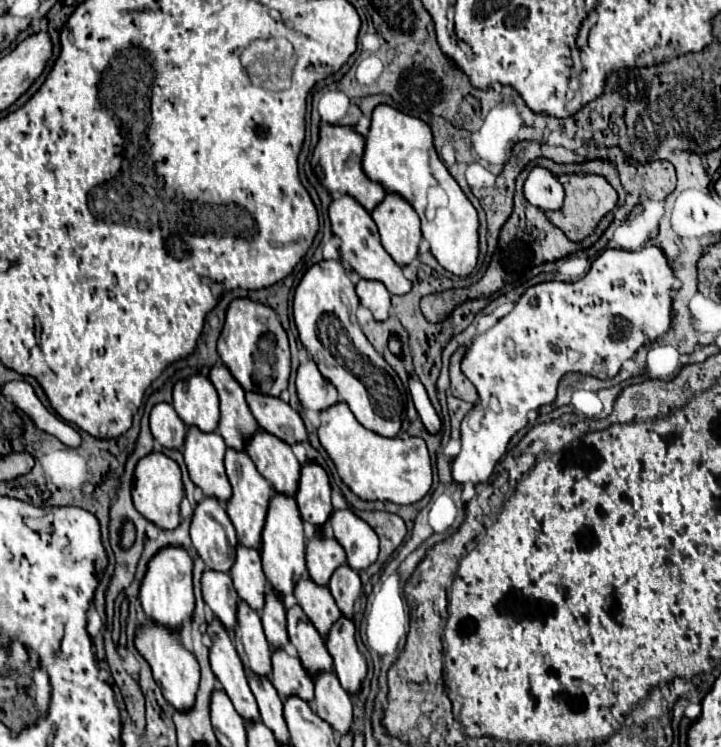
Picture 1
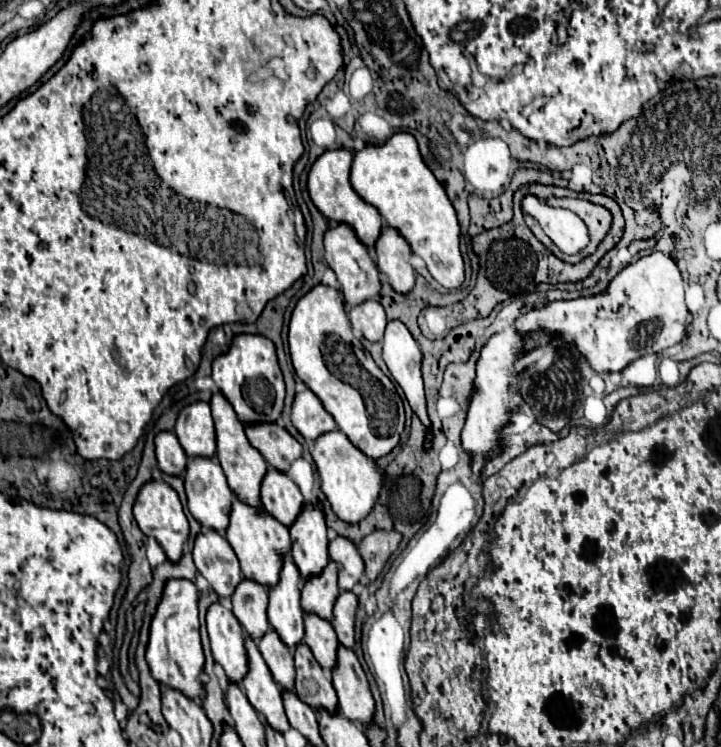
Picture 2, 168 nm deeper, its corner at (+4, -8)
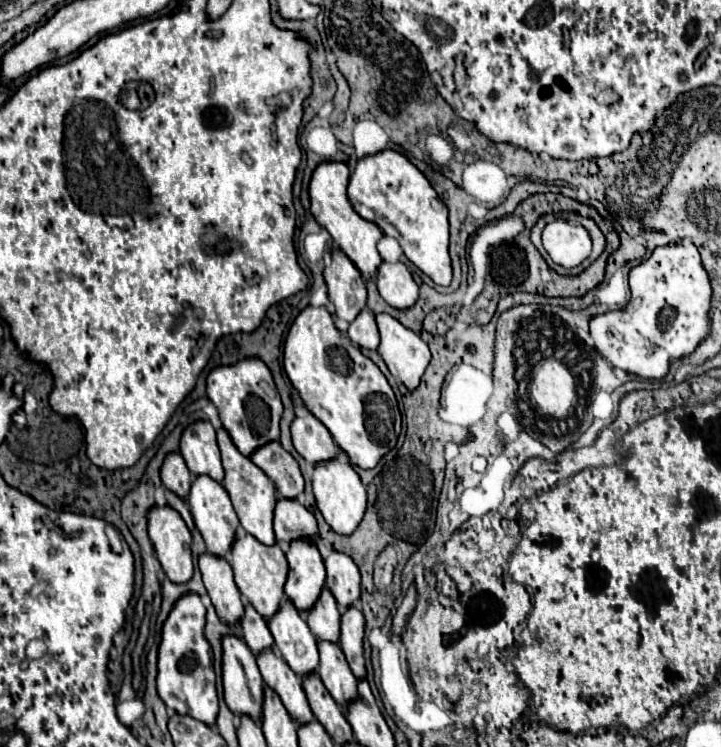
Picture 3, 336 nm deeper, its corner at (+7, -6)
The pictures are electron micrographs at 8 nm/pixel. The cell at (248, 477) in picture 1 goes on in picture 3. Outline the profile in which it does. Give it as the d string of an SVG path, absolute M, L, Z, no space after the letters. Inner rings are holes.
M236 534L228 562L234 570L234 580L244 600L250 602L264 618L270 618L284 598L284 576L288 574L288 562L284 560L284 550L280 544L276 542L272 546L264 546L252 534Z

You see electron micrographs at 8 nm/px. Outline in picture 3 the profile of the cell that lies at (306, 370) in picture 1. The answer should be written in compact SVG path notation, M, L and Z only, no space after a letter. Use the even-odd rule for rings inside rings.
M310 412L306 416L302 416L302 418L294 418L290 428L292 428L294 448L310 464L324 462L324 460L330 460L330 458L336 456L336 446L334 446L332 434Z

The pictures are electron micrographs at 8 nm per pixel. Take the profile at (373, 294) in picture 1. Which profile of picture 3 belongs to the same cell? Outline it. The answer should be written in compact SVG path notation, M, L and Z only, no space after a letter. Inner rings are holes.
M364 308L356 320L350 322L348 336L362 348L376 350L378 348L378 328L376 328L376 314Z

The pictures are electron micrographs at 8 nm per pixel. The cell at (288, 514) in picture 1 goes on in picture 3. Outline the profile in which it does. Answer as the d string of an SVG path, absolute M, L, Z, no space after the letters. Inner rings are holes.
M282 602L276 616L268 620L270 632L274 636L276 652L288 662L288 666L304 676L318 666L318 648L316 638L312 636L304 616L292 608L292 604Z

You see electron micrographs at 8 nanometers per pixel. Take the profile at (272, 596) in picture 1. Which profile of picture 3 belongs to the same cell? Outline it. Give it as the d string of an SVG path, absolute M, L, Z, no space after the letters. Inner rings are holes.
M268 648L268 652L260 652L260 656L256 656L256 662L264 682L278 692L290 716L296 722L314 720L306 694L300 686L300 678L296 676L296 672L292 672L292 668L288 668L288 664L284 664L284 658L280 658L272 648Z

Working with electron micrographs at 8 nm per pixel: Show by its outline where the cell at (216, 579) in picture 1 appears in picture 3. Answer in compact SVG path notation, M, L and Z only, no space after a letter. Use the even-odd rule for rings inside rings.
M224 634L222 636L222 686L224 686L224 700L228 704L228 708L236 714L246 714L250 718L254 718L254 722L260 724L262 718L262 676L260 670L256 666L256 658L254 652L244 644L242 638L234 636L234 634Z

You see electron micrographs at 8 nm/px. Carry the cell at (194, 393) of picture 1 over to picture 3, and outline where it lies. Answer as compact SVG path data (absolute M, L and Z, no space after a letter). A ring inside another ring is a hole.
M206 420L192 422L180 438L180 454L194 476L206 474L218 482L224 478L220 464L220 450L216 444L216 430Z

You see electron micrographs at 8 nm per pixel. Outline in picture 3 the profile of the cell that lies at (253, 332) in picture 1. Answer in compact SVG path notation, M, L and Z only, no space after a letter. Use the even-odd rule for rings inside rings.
M256 356L238 360L230 366L218 366L208 374L208 398L220 412L220 420L228 430L236 448L250 456L258 446L264 446L270 440L278 440L280 436L280 416L282 416L282 402L276 390L274 378L270 368Z

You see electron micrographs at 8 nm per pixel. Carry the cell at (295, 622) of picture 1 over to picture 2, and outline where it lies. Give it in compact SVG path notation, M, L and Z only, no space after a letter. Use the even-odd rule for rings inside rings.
M307 644L295 648L295 694L313 710L327 710L329 714L337 712L337 696L331 680L327 680L323 668L315 662Z

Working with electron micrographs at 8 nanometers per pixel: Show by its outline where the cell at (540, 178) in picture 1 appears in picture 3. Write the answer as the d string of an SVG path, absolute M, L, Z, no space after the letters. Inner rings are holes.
M556 218L546 224L542 232L542 242L550 258L564 268L578 266L588 258L592 250L592 240L586 228L574 226L564 218Z

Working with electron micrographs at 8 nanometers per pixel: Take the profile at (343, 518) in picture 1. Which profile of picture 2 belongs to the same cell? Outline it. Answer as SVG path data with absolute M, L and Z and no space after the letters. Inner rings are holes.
M335 538L329 542L329 558L337 564L339 570L339 588L341 590L353 590L353 586L363 576L363 558L353 542L347 542L347 538Z

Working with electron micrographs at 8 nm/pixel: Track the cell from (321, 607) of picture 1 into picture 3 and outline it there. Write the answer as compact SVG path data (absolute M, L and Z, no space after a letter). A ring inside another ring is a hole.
M318 640L318 652L318 674L332 698L342 706L354 700L358 696L356 676L352 676L352 670L348 668L348 662L344 660L344 652L340 650L340 646L328 644L328 640Z

